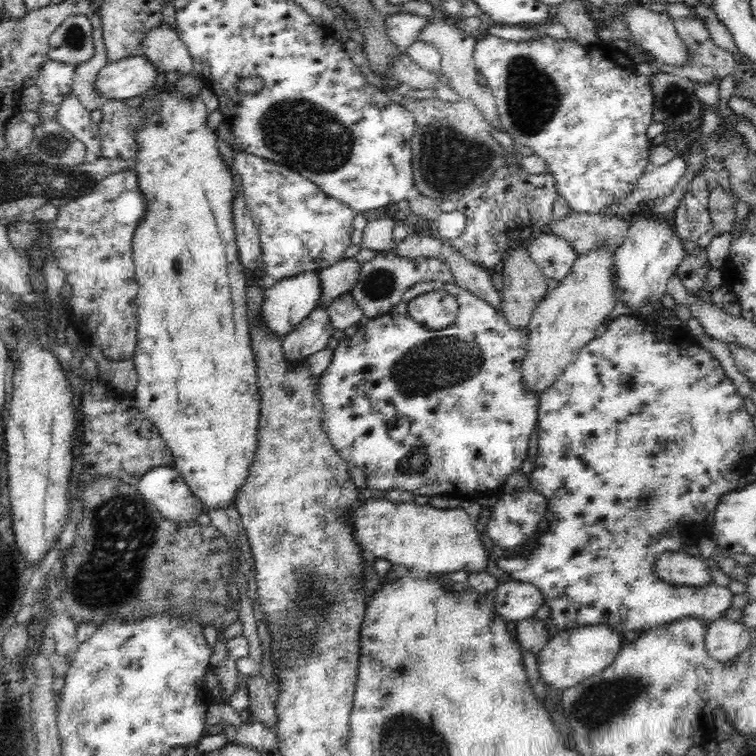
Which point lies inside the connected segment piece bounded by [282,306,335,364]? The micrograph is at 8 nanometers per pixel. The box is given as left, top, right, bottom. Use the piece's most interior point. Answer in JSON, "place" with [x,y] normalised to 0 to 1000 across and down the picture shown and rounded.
{"place":[414,440]}

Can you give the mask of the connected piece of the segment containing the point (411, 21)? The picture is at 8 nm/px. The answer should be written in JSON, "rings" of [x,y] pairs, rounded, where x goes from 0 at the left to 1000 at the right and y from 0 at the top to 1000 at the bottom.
{"rings":[[[524,16],[509,21],[511,44],[532,69],[538,69],[540,62],[550,54],[552,45],[566,30],[563,24],[545,16]]]}

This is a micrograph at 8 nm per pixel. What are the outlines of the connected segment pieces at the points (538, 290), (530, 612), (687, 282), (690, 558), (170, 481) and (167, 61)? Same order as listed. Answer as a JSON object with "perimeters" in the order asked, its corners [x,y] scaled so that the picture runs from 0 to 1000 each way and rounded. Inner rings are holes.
{"perimeters":[[[[683,320],[680,328],[675,328],[675,335],[671,335],[669,344],[660,353],[667,376],[661,385],[663,401],[659,409],[667,414],[672,429],[677,434],[696,437],[696,440],[698,440],[698,429],[701,429],[704,413],[714,402],[726,381],[722,365],[720,365],[712,351],[704,345],[696,323]]],[[[676,767],[660,772],[656,778],[655,794],[649,798],[653,808],[665,816],[667,821],[685,824],[687,821],[708,816],[713,804],[721,802],[718,787],[705,772]]],[[[902,317],[902,321],[906,341],[897,354],[896,364],[913,386],[929,386],[934,364],[943,356],[938,349],[935,333],[911,317]]],[[[905,729],[880,730],[869,735],[864,755],[868,762],[894,775],[929,775],[942,770],[940,755],[933,739]]],[[[210,616],[197,622],[180,640],[185,653],[201,665],[220,688],[259,689],[267,677],[267,664],[251,648],[238,623],[230,616]]],[[[222,32],[201,36],[188,52],[187,70],[197,77],[212,97],[233,93],[238,103],[255,94],[255,79],[246,58]]]]}

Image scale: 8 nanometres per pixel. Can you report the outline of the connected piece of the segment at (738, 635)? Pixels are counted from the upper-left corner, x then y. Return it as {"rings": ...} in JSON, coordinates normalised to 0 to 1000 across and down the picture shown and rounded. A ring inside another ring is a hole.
{"rings":[[[958,816],[940,821],[931,844],[937,865],[955,878],[971,873],[993,854],[989,833],[980,823],[968,823]]]}

